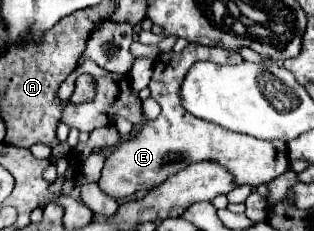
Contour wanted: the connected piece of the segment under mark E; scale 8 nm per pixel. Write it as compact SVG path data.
M196 42L188 44L180 54L176 52L160 54L156 58L154 74L150 80L150 92L152 92L152 98L162 106L162 112L156 120L144 122L142 128L130 140L120 142L118 148L106 158L102 176L98 180L98 186L102 188L104 194L120 200L120 198L134 196L138 190L152 190L154 186L162 184L170 174L198 160L216 160L218 164L226 166L234 174L238 184L248 184L248 186L270 182L288 170L286 146L278 144L278 150L276 150L276 144L270 140L258 140L254 136L230 132L222 126L216 126L212 122L192 116L180 106L180 98L178 98L180 84L188 68L198 60L212 60L216 64L242 62L238 52L224 50L220 46L202 46Z

